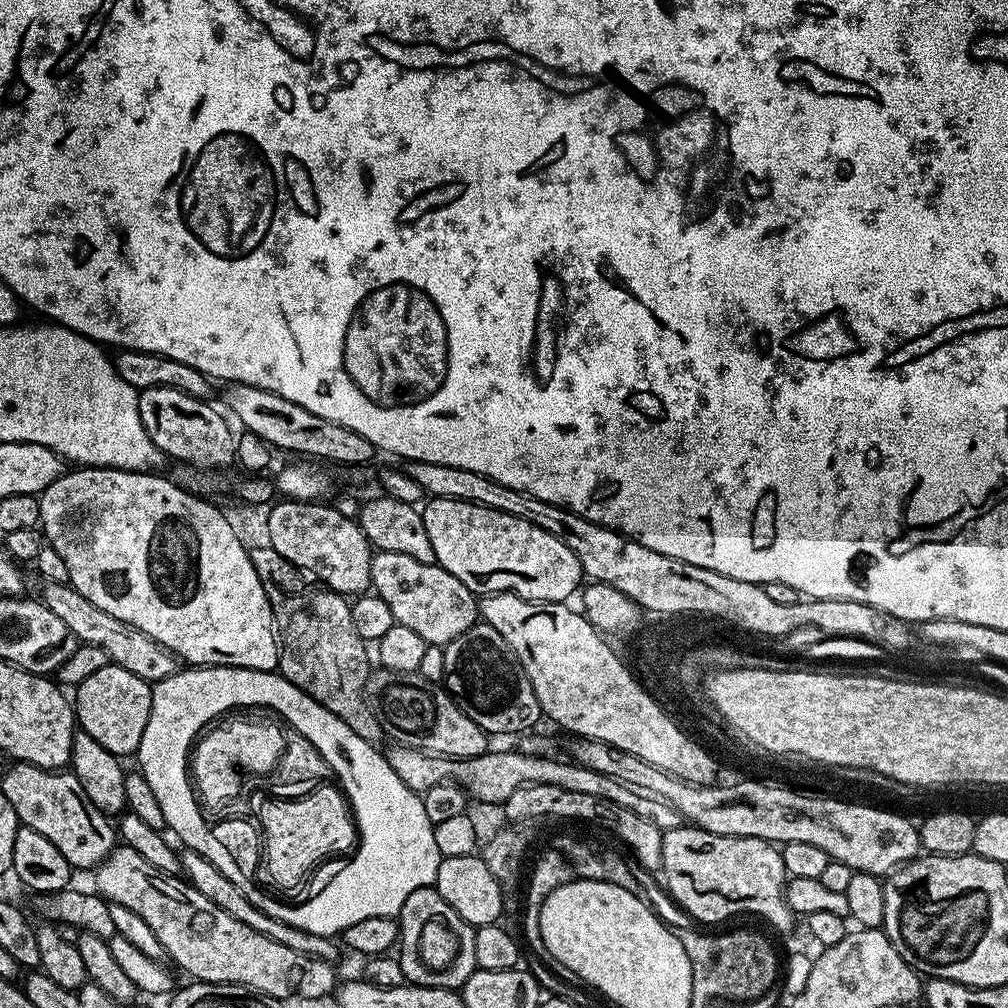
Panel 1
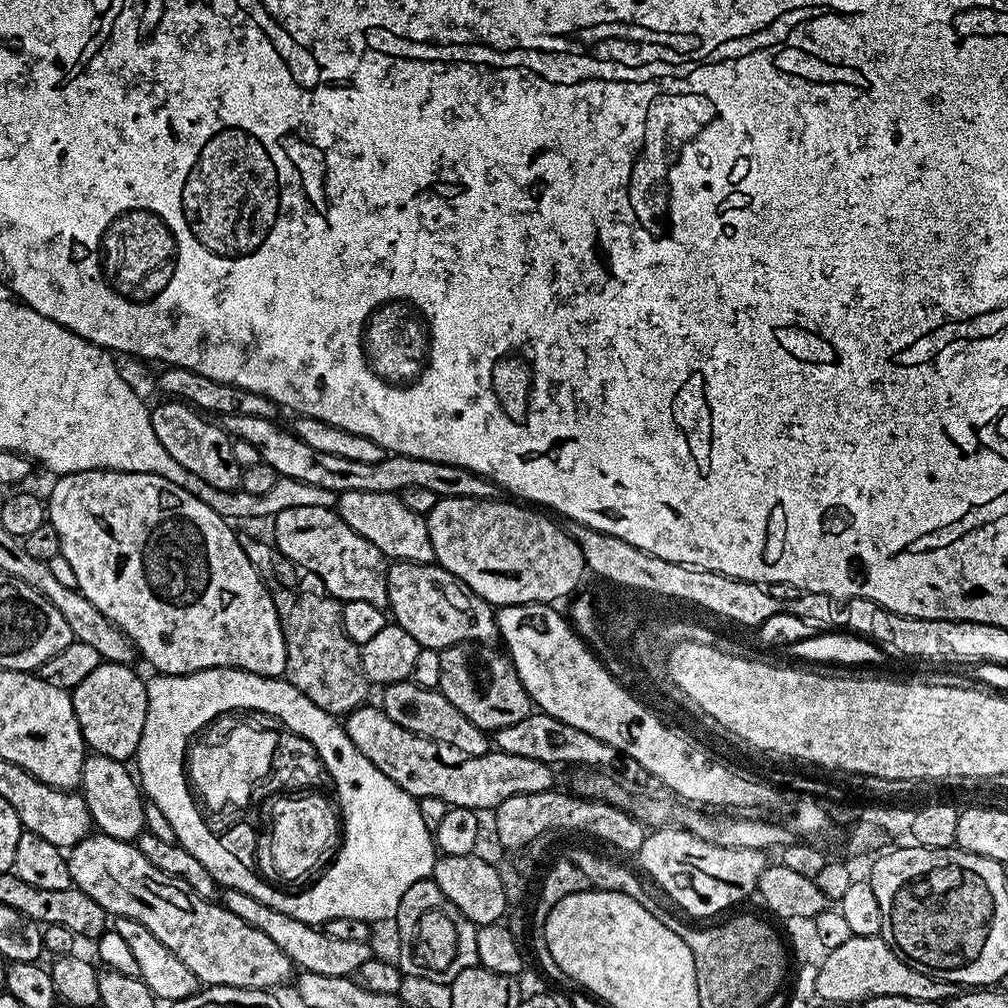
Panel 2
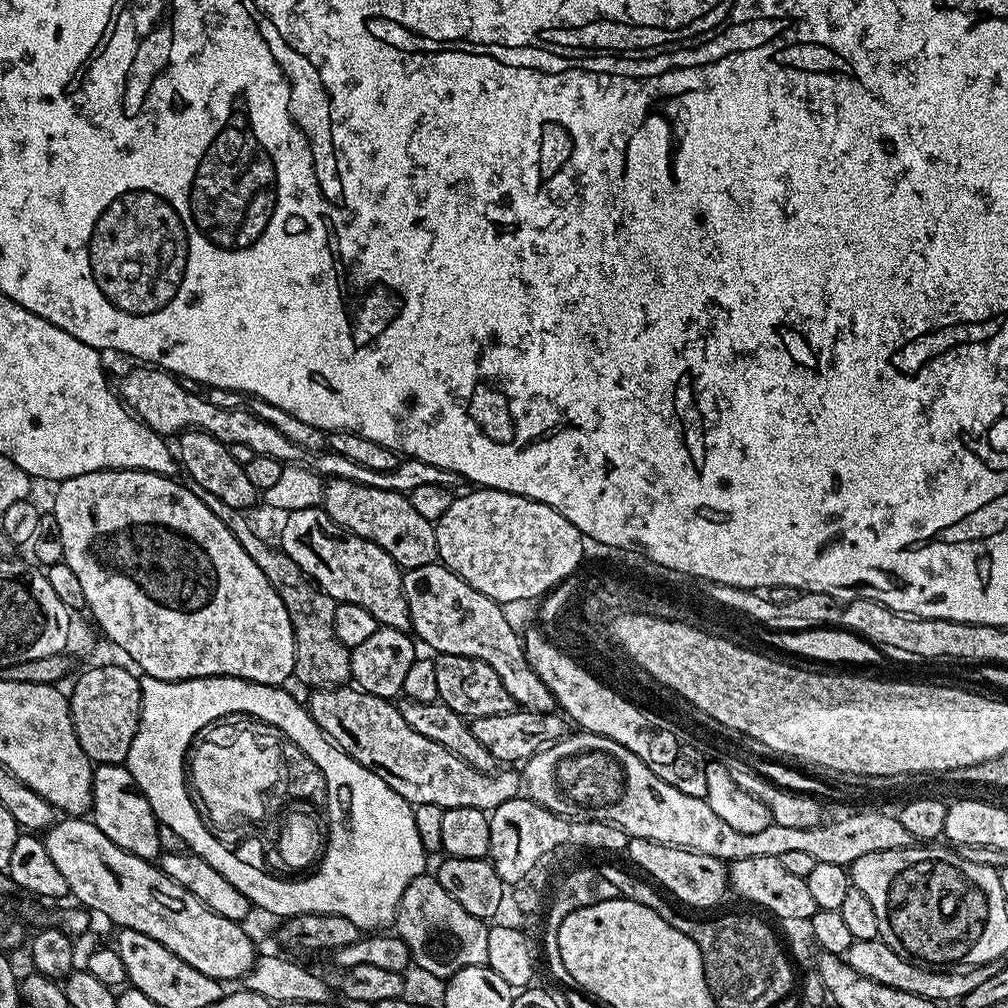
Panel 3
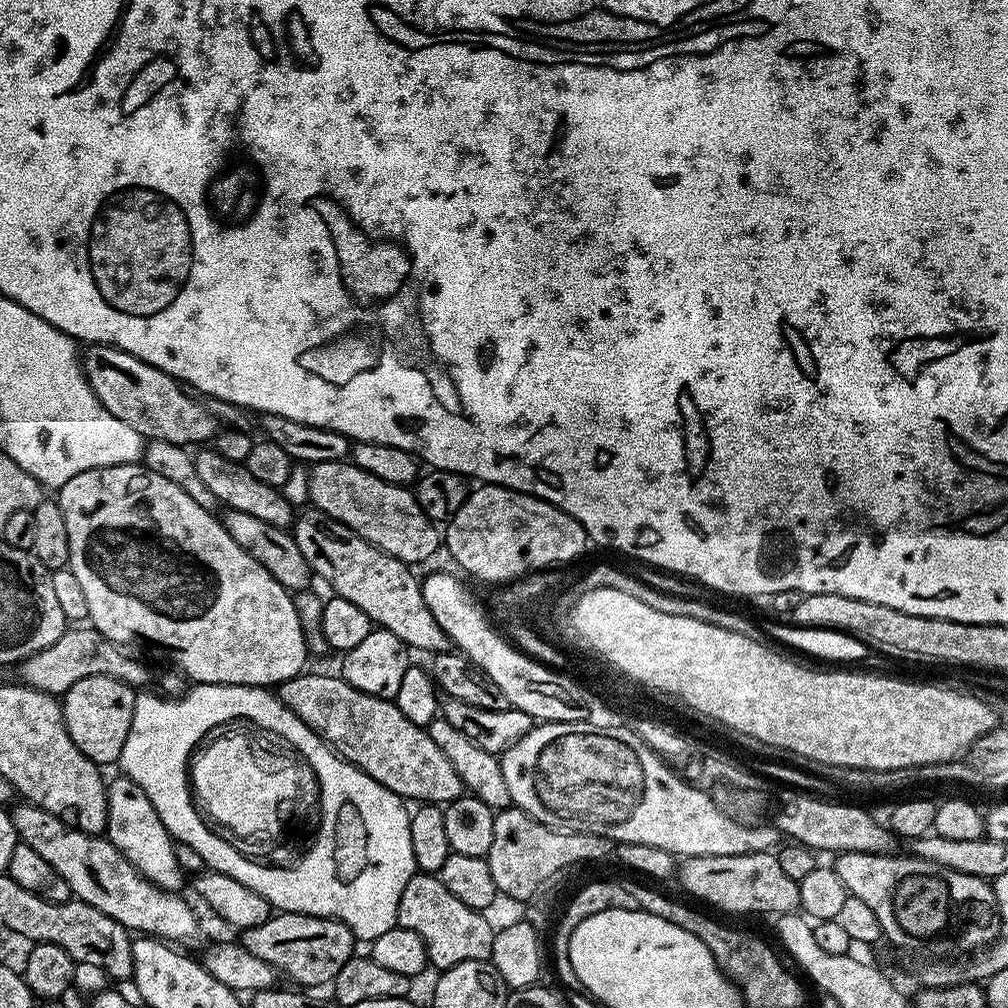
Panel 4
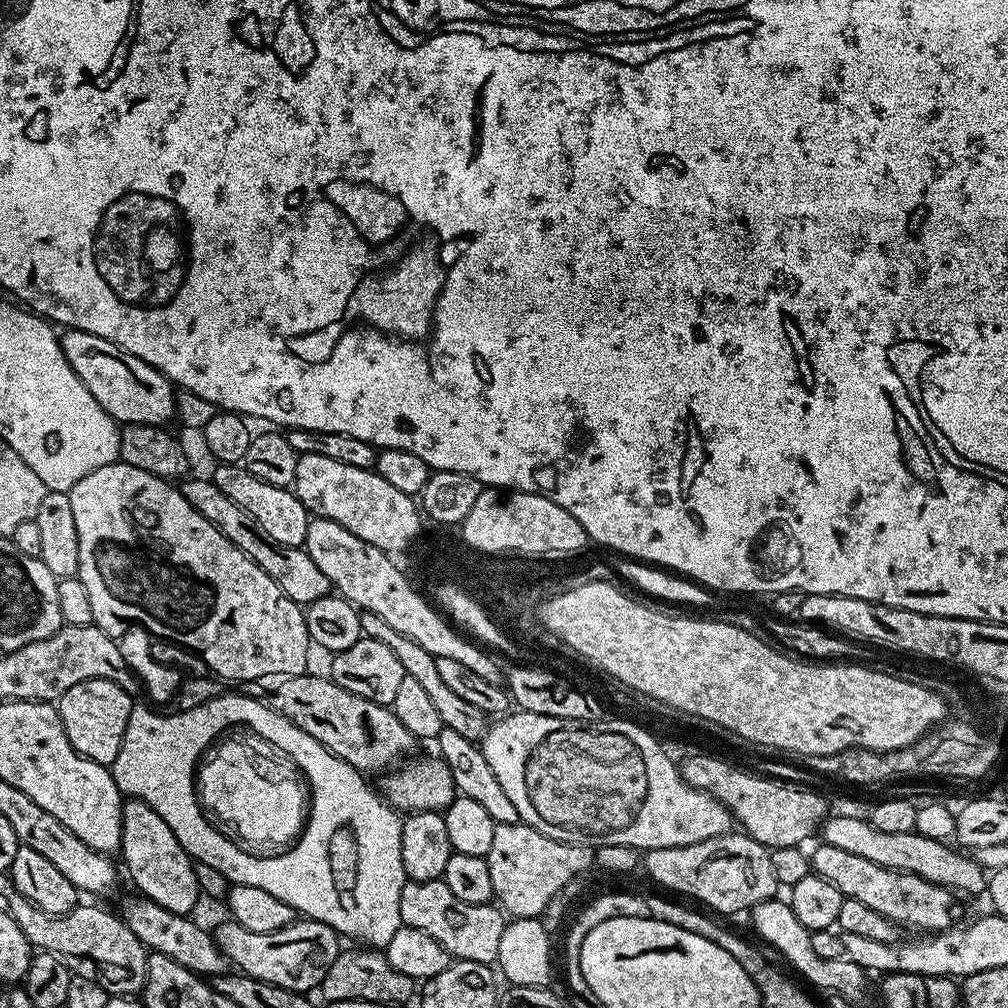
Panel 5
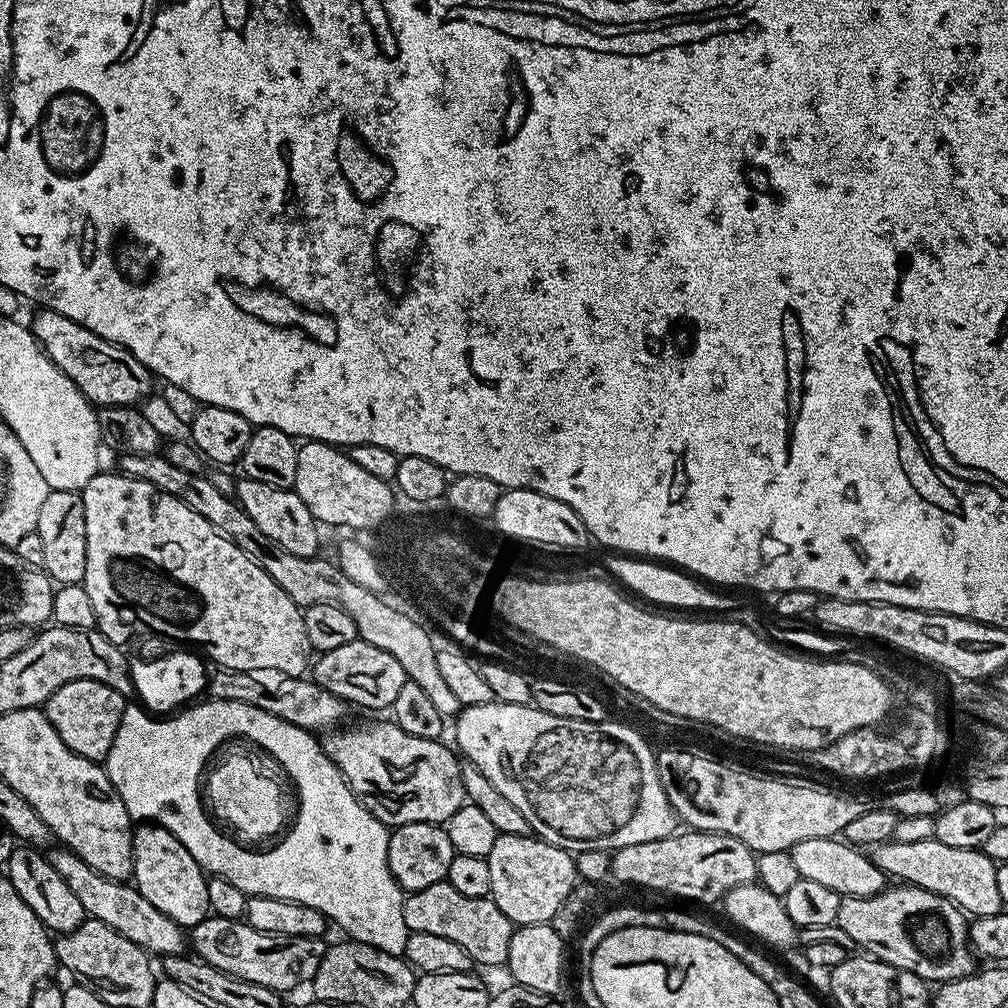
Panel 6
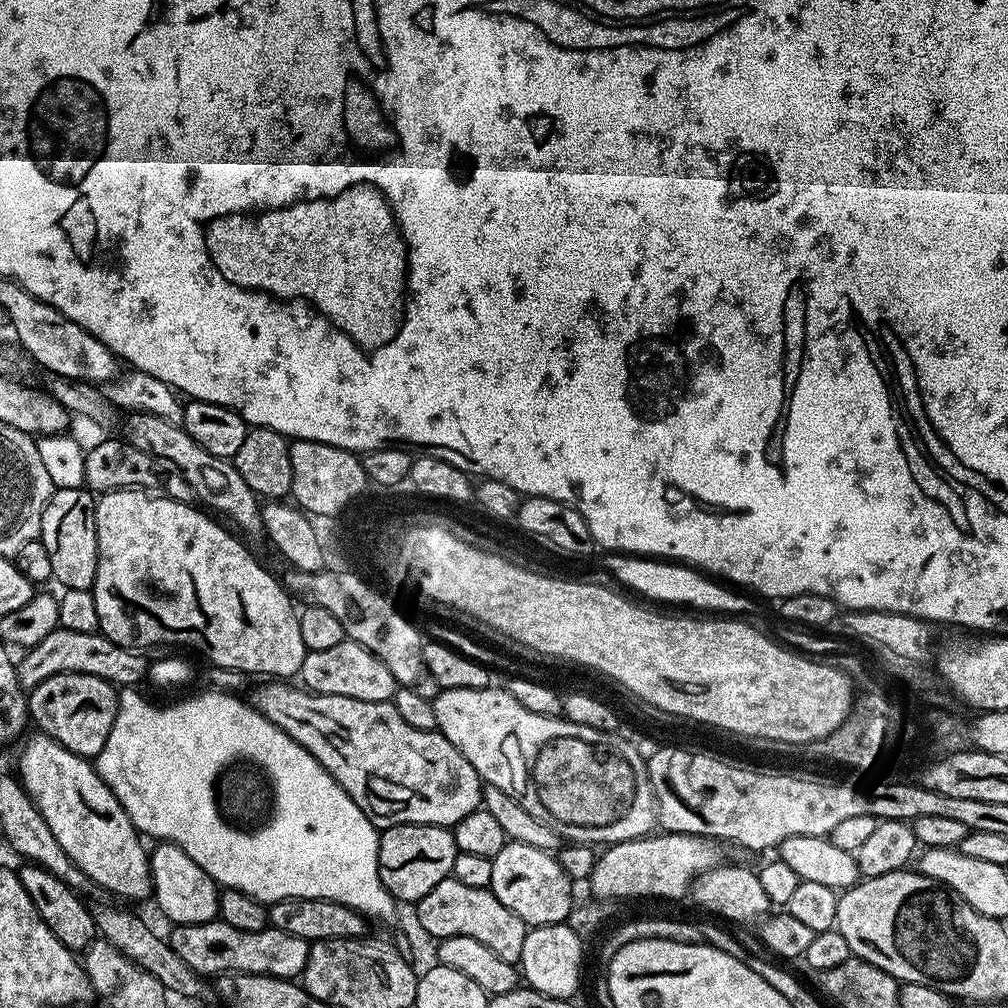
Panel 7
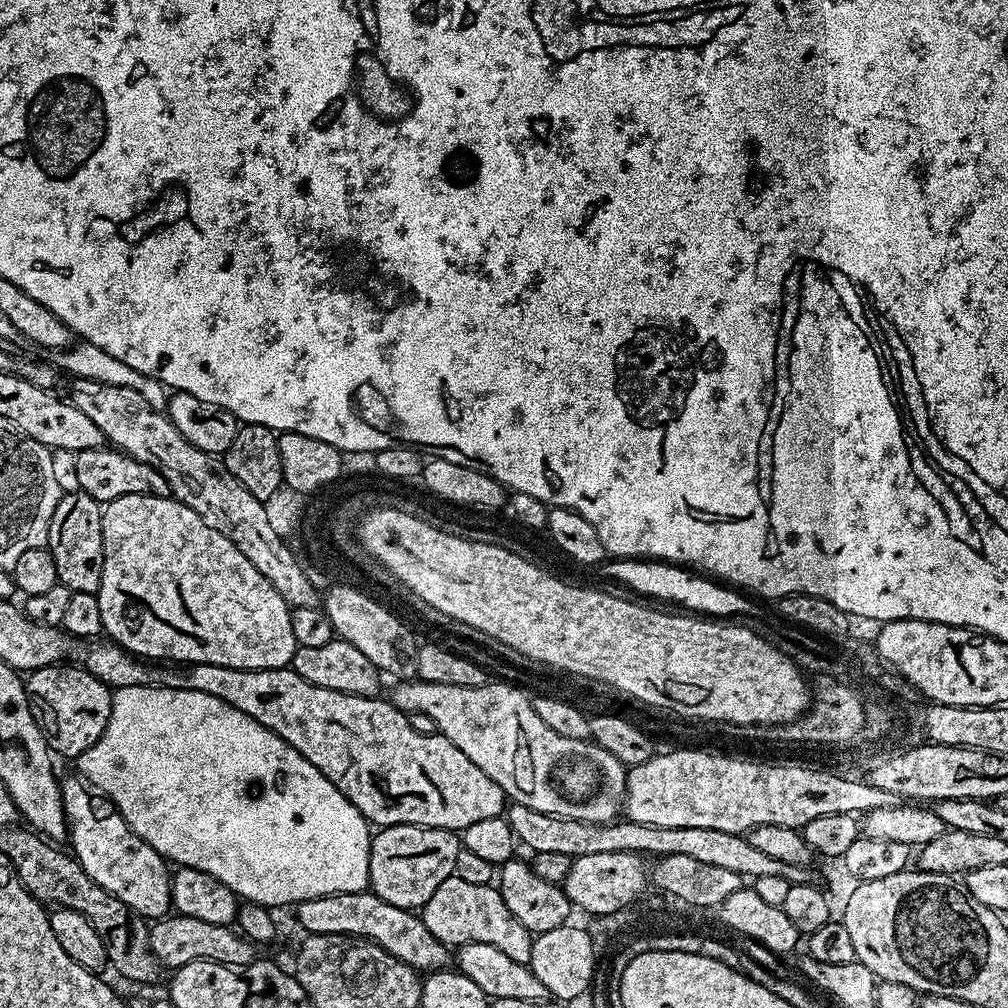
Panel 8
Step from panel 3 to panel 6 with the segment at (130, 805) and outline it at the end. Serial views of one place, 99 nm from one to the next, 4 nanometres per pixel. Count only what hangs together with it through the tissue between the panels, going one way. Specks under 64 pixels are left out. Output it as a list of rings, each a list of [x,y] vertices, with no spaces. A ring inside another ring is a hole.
[[[144,822],[132,833],[134,846],[134,870],[132,876],[136,888],[153,904],[166,914],[166,918],[174,918],[180,927],[191,930],[196,924],[202,922],[210,915],[208,903],[210,898],[206,894],[209,877],[200,867],[190,850],[170,830],[161,824]]]

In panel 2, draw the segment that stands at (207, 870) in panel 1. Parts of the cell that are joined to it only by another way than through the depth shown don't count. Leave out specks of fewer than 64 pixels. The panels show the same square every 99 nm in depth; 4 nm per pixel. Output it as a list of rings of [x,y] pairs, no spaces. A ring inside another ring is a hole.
[[[224,888],[222,892],[222,903],[230,914],[238,914],[242,922],[254,926],[254,930],[262,930],[286,958],[292,960],[293,965],[305,972],[325,974],[331,977],[344,977],[355,975],[359,966],[374,958],[369,941],[358,940],[354,936],[349,938],[338,938],[324,933],[313,925],[308,925],[290,918],[290,914],[282,914],[282,910],[274,910],[266,906],[266,902],[258,902],[258,898],[250,898],[250,894],[242,894],[242,890]]]

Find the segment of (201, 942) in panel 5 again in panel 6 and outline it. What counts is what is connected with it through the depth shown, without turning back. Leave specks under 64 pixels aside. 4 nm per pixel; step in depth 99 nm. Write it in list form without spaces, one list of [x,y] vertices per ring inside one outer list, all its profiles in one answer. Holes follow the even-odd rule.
[[[63,846],[55,847],[47,849],[48,860],[54,866],[54,870],[62,874],[62,882],[70,886],[70,891],[77,896],[78,902],[82,902],[85,917],[106,922],[106,926],[118,930],[122,938],[130,938],[130,942],[134,942],[153,957],[178,956],[185,951],[185,929],[181,928],[178,922],[174,922],[174,918],[166,918],[166,914],[162,914],[158,906],[153,906],[149,900],[142,898],[135,883],[106,878],[90,866],[86,866],[86,862],[78,858],[78,854],[68,851]]]

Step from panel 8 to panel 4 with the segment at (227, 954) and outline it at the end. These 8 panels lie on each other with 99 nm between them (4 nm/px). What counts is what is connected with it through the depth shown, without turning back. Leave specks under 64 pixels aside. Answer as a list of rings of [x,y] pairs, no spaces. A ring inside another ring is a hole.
[[[301,912],[275,913],[257,927],[243,929],[240,936],[244,948],[302,988],[331,983],[356,950],[355,936],[341,920],[302,915]]]

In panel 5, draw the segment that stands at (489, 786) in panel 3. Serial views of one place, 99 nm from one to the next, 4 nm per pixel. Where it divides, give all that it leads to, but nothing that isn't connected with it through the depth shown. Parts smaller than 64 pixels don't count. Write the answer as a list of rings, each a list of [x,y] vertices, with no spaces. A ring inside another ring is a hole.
[[[262,674],[259,678],[245,681],[242,690],[245,695],[260,700],[276,713],[282,714],[284,718],[289,718],[290,722],[294,722],[294,726],[298,726],[298,730],[306,730],[306,734],[310,734],[310,738],[322,742],[322,746],[329,748],[335,756],[345,760],[349,766],[361,774],[380,771],[383,773],[385,770],[399,765],[411,753],[408,751],[414,746],[417,747],[416,737],[410,734],[410,730],[406,730],[406,726],[402,726],[402,722],[398,722],[391,707],[378,702],[370,702],[358,694],[350,694],[350,690],[342,690],[342,686],[338,686],[327,675],[312,675],[282,677],[274,674]]]

